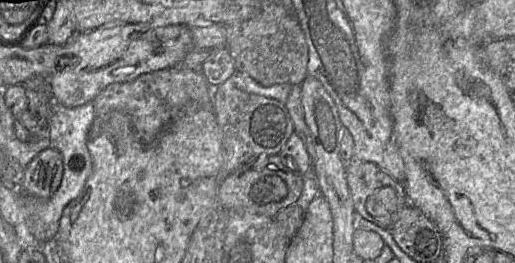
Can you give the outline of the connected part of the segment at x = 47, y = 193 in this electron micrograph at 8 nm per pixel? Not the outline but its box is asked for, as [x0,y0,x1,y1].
[21,146,62,199]

